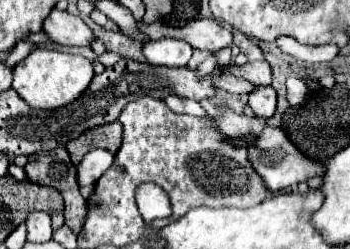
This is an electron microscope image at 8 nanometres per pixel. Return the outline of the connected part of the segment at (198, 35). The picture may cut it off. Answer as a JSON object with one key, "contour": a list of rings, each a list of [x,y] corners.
{"contour":[[[195,19],[185,27],[167,27],[163,23],[153,23],[153,25],[139,23],[139,29],[151,39],[173,37],[191,43],[191,47],[195,49],[207,49],[211,53],[223,47],[231,47],[233,43],[231,31],[225,29],[221,23],[217,23],[215,19]]]}

